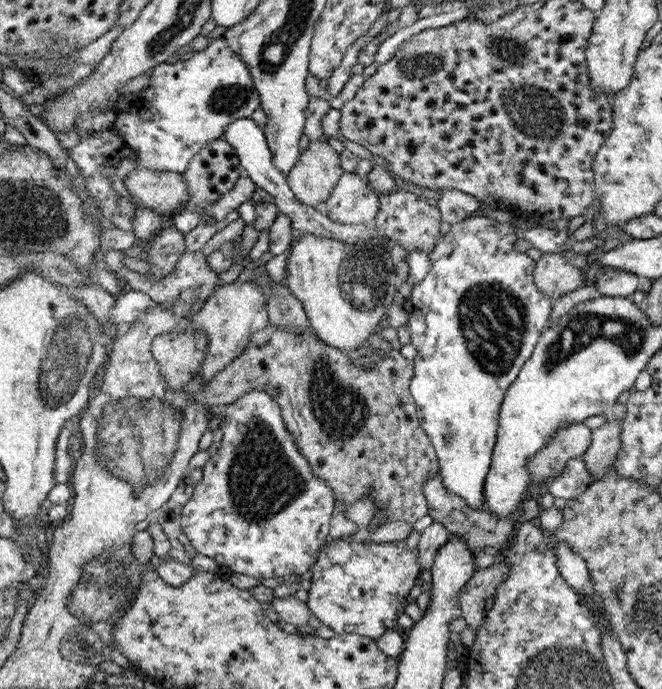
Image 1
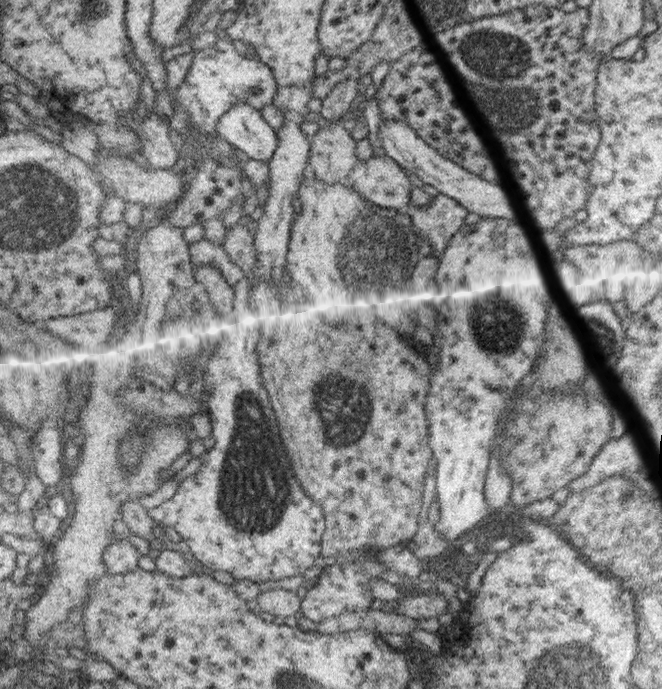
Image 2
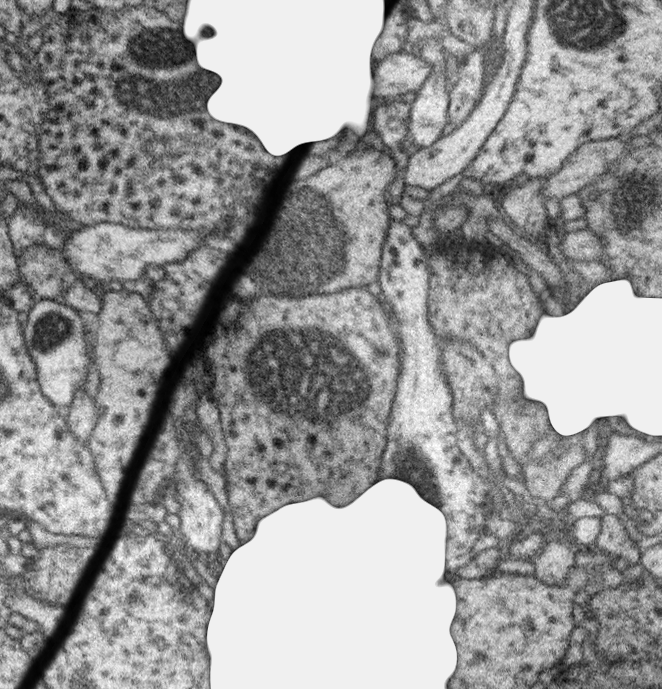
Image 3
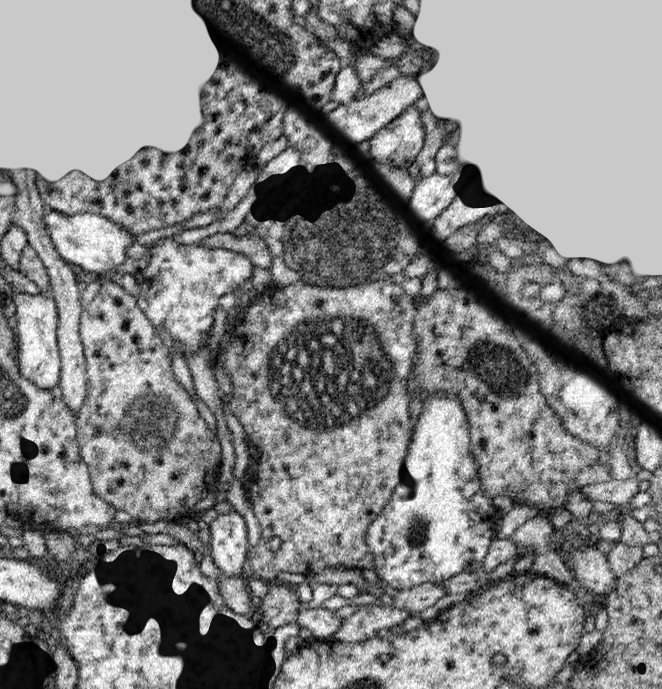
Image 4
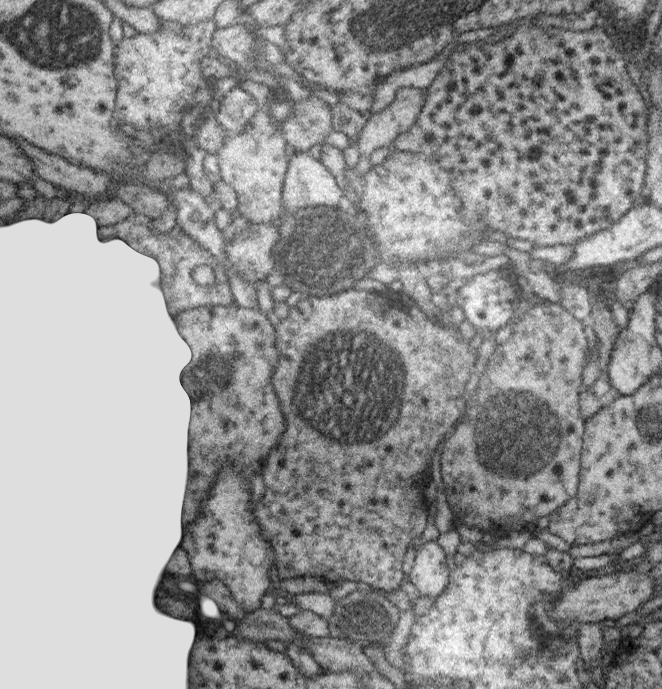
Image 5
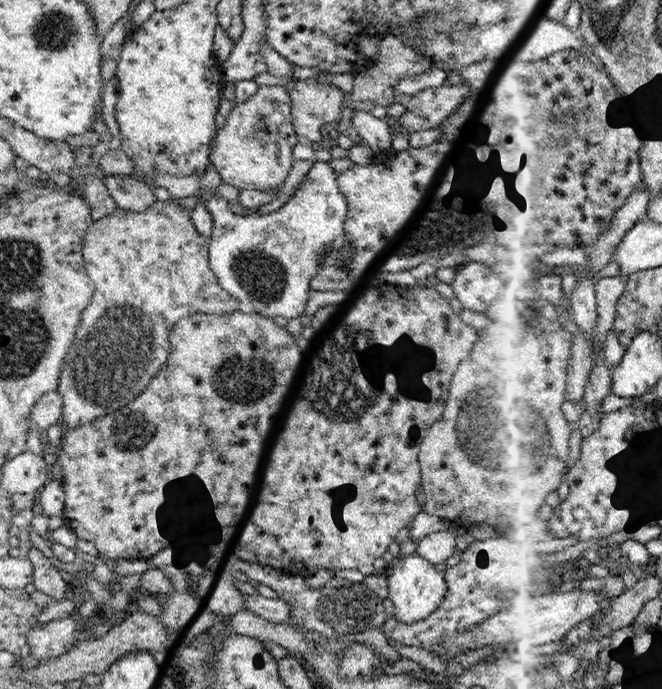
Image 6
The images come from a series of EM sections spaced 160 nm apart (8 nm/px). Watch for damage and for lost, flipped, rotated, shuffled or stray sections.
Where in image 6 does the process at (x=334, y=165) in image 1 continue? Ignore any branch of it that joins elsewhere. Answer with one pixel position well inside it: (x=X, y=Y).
(x=314, y=102)

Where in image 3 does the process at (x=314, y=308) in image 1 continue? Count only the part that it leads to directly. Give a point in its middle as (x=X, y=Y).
(x=320, y=234)

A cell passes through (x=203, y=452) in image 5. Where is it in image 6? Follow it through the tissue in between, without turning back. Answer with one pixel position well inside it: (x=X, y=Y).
(x=212, y=445)

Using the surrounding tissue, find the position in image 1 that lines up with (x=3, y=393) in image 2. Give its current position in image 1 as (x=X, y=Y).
(x=6, y=394)

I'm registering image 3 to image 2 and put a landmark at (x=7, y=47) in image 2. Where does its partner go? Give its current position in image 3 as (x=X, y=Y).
(x=660, y=47)

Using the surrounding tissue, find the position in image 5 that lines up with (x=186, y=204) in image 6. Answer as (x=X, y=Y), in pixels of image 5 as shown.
(x=177, y=206)

